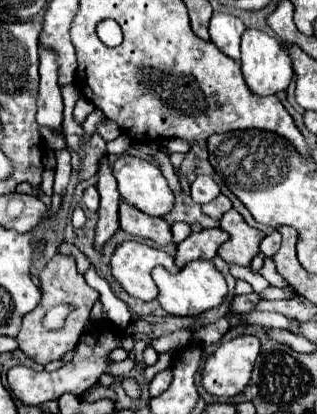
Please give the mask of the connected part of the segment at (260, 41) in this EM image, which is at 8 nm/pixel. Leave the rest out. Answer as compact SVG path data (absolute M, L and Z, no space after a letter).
M245 30L243 40L241 40L241 72L245 86L257 94L257 96L271 96L277 92L287 90L291 78L293 78L293 68L291 68L291 58L283 50L283 46L271 38L269 34L261 30Z

